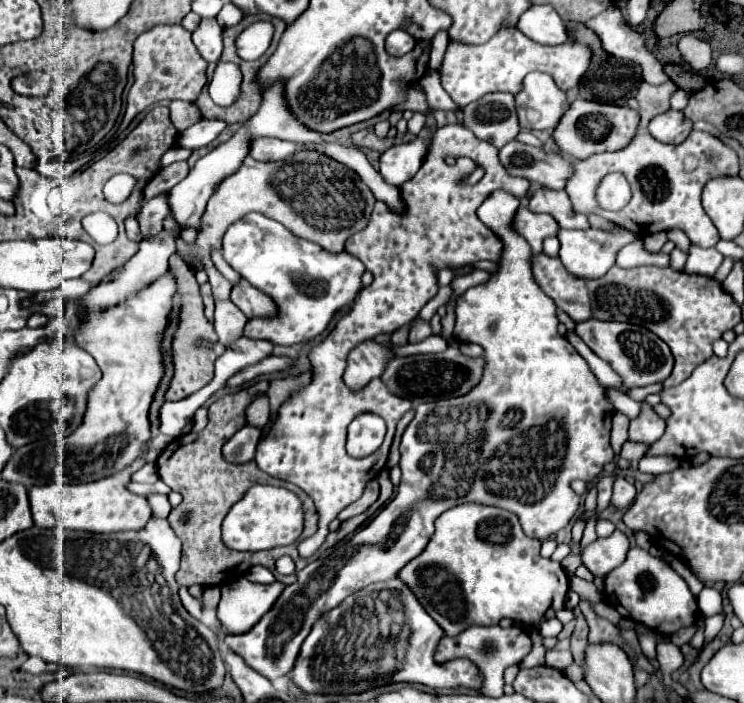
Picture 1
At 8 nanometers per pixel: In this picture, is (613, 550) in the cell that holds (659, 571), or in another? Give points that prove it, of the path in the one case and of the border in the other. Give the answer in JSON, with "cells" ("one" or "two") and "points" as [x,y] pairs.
{"cells":"two","points":[[605,577],[612,569],[615,569],[626,560],[626,555],[629,548],[631,548]]}

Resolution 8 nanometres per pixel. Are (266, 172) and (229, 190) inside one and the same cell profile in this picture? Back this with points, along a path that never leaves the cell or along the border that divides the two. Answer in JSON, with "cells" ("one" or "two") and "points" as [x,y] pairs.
{"cells":"one","points":[[247,185]]}

